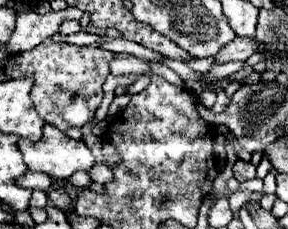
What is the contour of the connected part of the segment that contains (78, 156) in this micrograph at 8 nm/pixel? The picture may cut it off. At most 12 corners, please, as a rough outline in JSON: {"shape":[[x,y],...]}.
{"shape":[[48,123],[40,141],[20,139],[30,171],[68,179],[96,163],[84,141]]}

